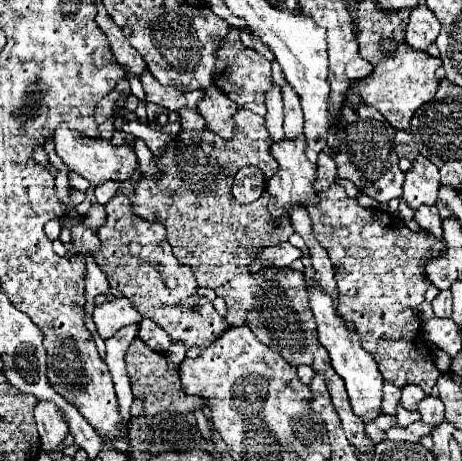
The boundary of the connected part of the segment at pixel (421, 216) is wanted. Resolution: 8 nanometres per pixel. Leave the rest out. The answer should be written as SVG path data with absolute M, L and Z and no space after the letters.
M436 206L418 208L418 212L414 212L414 218L422 226L422 230L432 232L436 238L442 240L442 220L438 216L438 208Z

